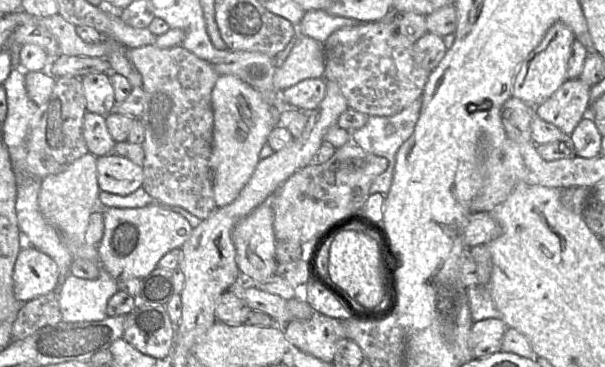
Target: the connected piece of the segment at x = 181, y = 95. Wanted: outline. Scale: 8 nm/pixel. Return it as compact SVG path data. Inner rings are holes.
M154 44L127 48L126 55L141 73L142 87L146 94L145 107L139 117L144 126L144 141L141 144L145 153L142 187L156 201L181 207L204 220L217 208L213 191L213 173L210 168L214 128L211 96L220 75L209 62L181 45L165 49Z

